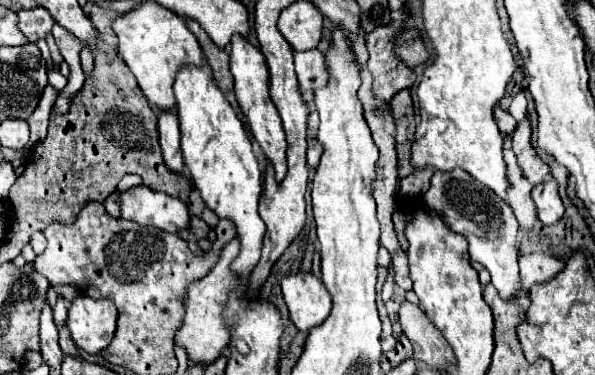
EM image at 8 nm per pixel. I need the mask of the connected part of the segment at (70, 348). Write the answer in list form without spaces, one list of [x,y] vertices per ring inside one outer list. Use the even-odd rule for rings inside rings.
[[[65,325],[59,327],[59,345],[61,345],[61,349],[63,349],[65,355],[75,355],[75,357],[79,357],[79,349],[75,347],[75,343],[73,343],[73,339],[71,339],[71,335],[69,335],[69,329],[67,329]]]

